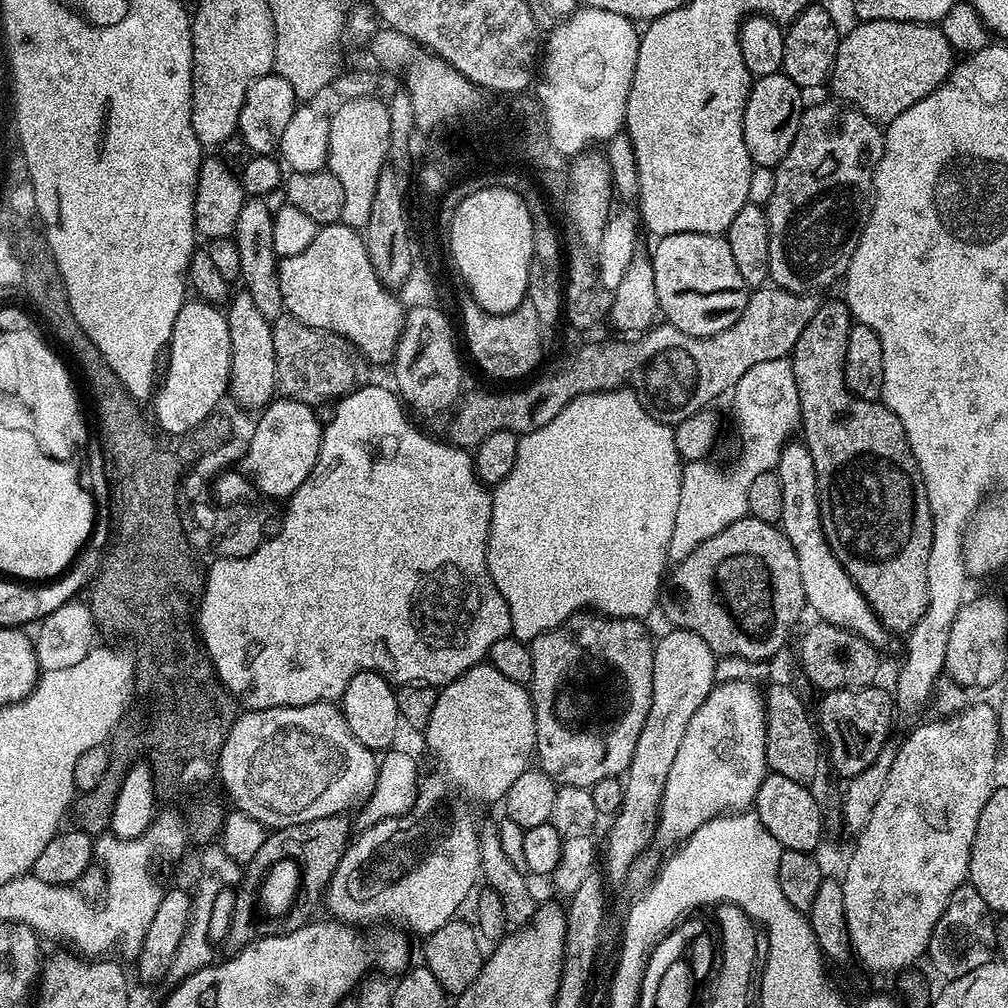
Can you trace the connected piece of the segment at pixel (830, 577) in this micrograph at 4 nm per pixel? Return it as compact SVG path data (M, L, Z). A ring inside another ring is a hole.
M803 442L785 444L774 471L778 482L782 482L782 518L778 527L790 546L794 546L794 555L798 557L798 574L802 574L802 590L807 607L811 611L813 608L823 623L853 632L873 648L883 650L890 639L888 629L874 614L858 586L854 586L850 574L846 574L846 570L834 558L826 542L820 521L818 478L814 474L814 458L810 458L810 450Z

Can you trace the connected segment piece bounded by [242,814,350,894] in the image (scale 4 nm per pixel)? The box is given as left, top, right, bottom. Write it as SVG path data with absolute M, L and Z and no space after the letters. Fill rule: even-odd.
M341 814L338 816L327 816L326 818L314 818L314 822L302 822L301 824L291 824L290 826L286 826L285 828L278 828L272 831L269 831L267 835L264 837L264 841L262 842L262 846L258 846L258 854L254 854L254 858L250 858L250 862L243 869L242 876L246 881L248 880L248 884L252 887L252 890L259 889L261 885L261 881L268 871L271 870L271 867L274 866L275 863L282 862L283 859L288 857L294 858L296 863L300 867L300 886L301 889L307 890L309 888L310 891L316 892L316 894L323 893L324 889L328 887L328 883L330 882L330 878L334 874L334 870L338 870L338 862L342 858L342 854L344 853L344 849L348 846L350 842L350 835L348 836L348 822L350 826L350 820L347 820L349 817L347 815Z

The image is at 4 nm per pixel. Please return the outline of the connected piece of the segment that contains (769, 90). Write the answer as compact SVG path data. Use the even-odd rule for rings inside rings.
M783 71L753 79L742 118L742 138L755 167L775 169L782 158L786 158L790 146L794 146L794 138L806 107L804 96L801 88L790 82Z

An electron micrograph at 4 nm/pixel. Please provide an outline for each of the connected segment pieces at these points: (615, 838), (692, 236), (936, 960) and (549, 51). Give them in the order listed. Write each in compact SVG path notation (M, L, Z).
M672 628L661 640L655 641L652 650L652 693L650 694L650 711L646 722L642 722L642 734L634 742L634 754L630 758L628 771L623 773L624 793L622 804L615 816L611 817L608 837L602 844L602 872L609 881L624 880L632 872L632 864L644 854L648 843L656 838L656 823L660 817L662 790L666 786L666 777L678 746L682 746L682 737L690 718L706 702L710 690L716 687L717 656L713 654L706 642L690 630Z
M691 232L661 236L655 243L656 249L651 249L650 255L654 266L654 286L658 290L663 319L691 336L713 336L734 326L746 306L750 289L742 274L738 274L738 265L734 262L734 254L730 254L727 239L720 234L711 236Z
M965 882L962 886L958 886L958 890L954 890L942 918L938 918L938 922L930 934L930 942L926 953L927 959L932 959L932 968L938 975L944 976L945 981L950 981L962 978L962 974L970 974L970 970L978 970L978 966L993 963L996 955L994 913L991 908L986 906L986 902L982 902L982 894L978 894L978 890L974 890L972 884Z
M582 6L572 15L561 19L547 35L535 79L540 84L540 96L548 112L552 142L560 150L564 150L567 158L578 156L587 146L593 145L590 144L592 142L608 141L622 130L626 98L629 97L630 84L637 65L639 33L633 21L626 19L624 15Z

